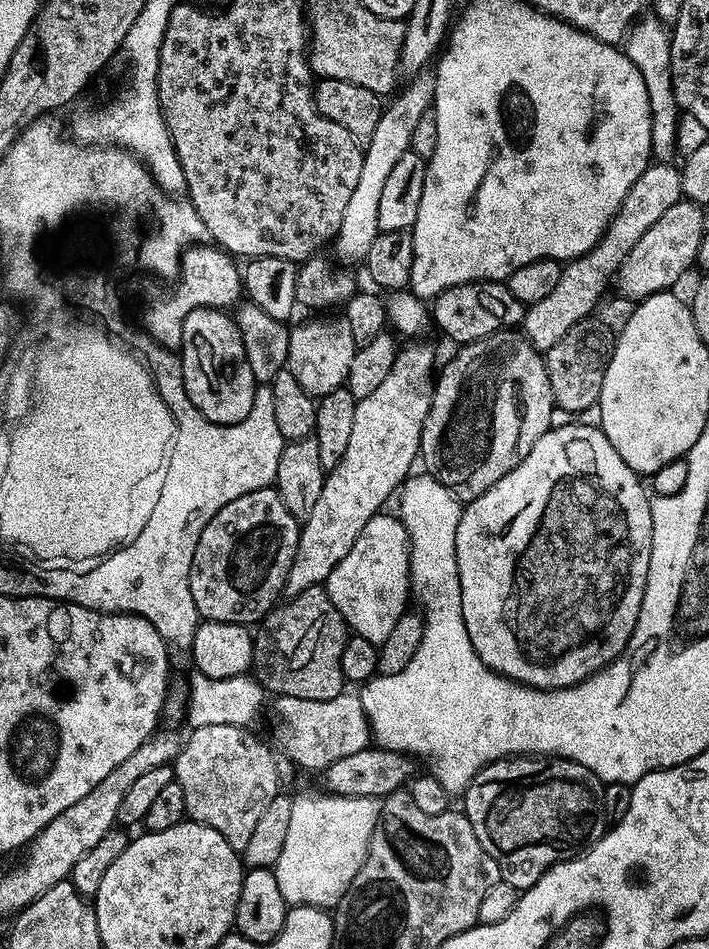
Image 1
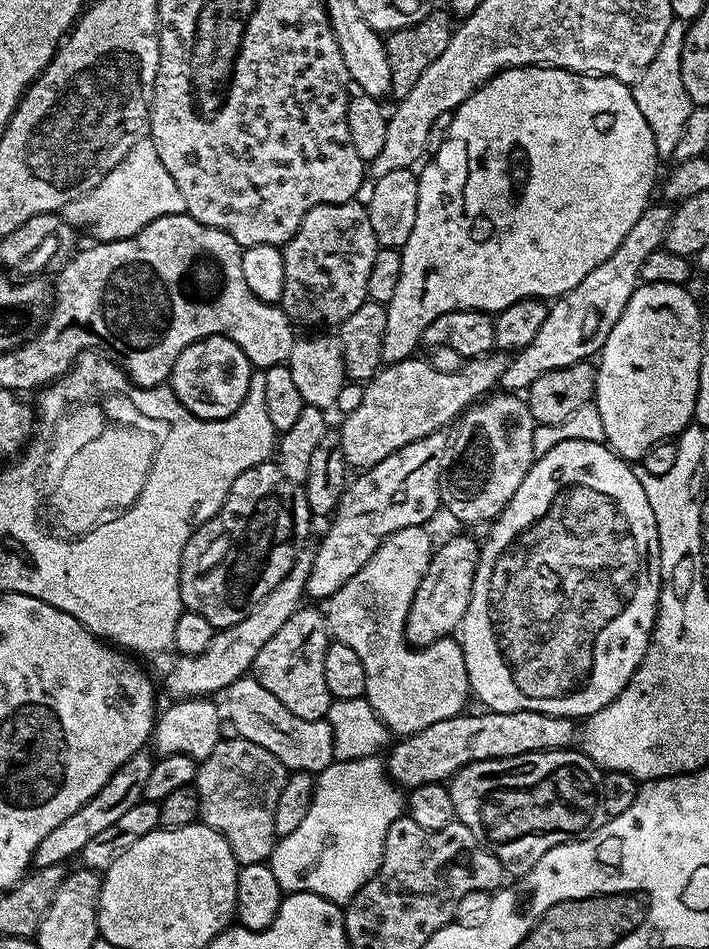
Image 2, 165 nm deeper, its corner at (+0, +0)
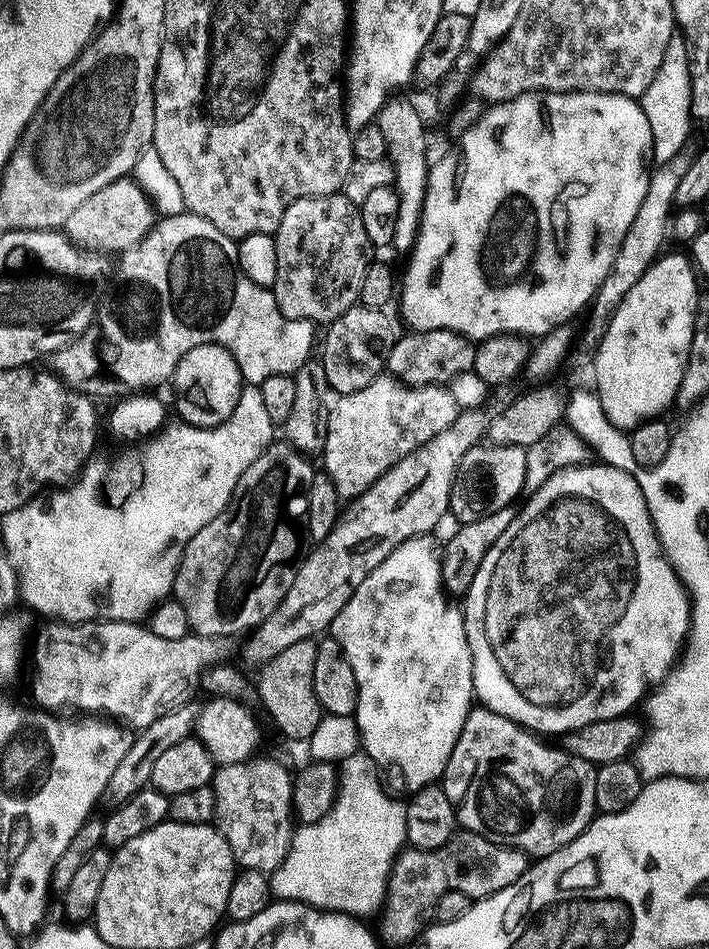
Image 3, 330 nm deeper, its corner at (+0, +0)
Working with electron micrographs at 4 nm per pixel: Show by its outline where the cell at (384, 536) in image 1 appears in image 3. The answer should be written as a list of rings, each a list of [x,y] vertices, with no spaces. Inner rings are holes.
[[[431,535],[414,536],[403,541],[353,592],[353,596],[341,612],[334,618],[330,627],[331,639],[342,646],[346,654],[346,662],[350,662],[354,669],[354,678],[358,682],[358,702],[354,719],[356,727],[360,729],[360,742],[363,751],[368,753],[372,763],[382,773],[387,787],[393,793],[408,792],[415,794],[428,785],[435,785],[443,777],[446,770],[446,762],[458,742],[458,734],[462,734],[462,726],[468,717],[468,709],[474,704],[474,689],[472,687],[472,655],[466,636],[466,626],[464,625],[464,614],[459,607],[448,608],[448,600],[440,593],[440,588],[444,584],[444,570],[442,567],[442,556],[438,551],[437,541]]]

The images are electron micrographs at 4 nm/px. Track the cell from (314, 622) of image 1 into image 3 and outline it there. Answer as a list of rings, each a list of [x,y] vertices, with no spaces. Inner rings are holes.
[[[306,639],[282,650],[259,669],[260,698],[276,728],[288,740],[306,742],[318,730],[322,709],[314,694],[314,654],[317,641]]]

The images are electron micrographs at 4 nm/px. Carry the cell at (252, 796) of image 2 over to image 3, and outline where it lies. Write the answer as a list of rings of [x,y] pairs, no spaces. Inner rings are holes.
[[[253,758],[242,762],[234,762],[233,764],[222,764],[217,767],[210,785],[216,798],[216,819],[214,824],[226,838],[226,842],[232,851],[232,857],[235,858],[241,869],[249,868],[250,870],[271,874],[276,871],[278,866],[282,866],[282,862],[292,845],[292,833],[294,831],[293,783],[293,773],[291,771],[288,773],[282,765],[274,760]]]

